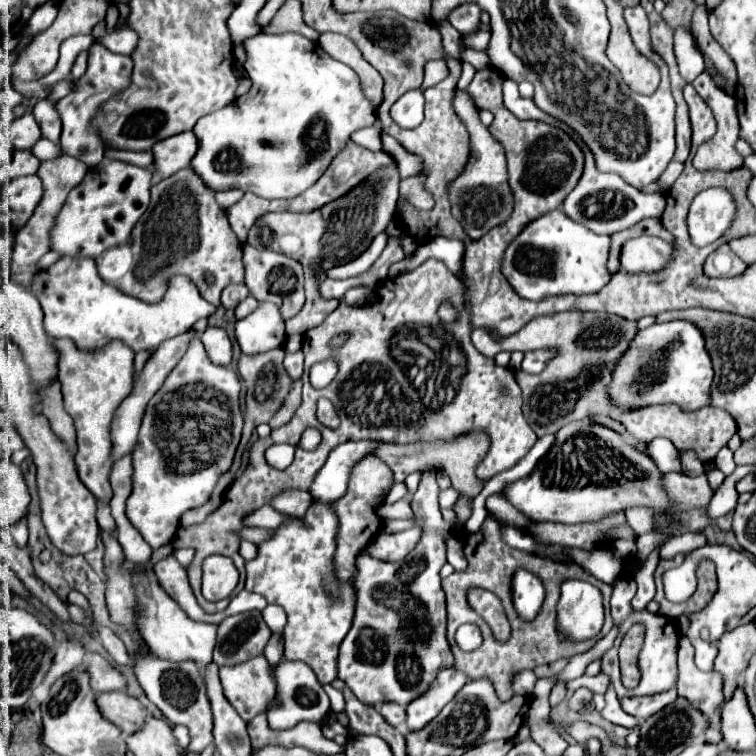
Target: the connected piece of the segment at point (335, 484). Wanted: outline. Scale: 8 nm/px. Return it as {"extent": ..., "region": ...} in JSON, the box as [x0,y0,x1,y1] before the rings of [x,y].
{"extent":[310,440,382,502],"region":[[[362,440],[362,442],[346,442],[334,448],[318,472],[316,480],[311,484],[310,494],[321,502],[334,502],[340,499],[347,490],[350,472],[360,458],[372,456],[382,442]]]}

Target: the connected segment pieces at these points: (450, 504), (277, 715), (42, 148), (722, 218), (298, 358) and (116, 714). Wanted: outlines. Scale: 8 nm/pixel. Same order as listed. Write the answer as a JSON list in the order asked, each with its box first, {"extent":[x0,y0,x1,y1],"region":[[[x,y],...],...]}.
[{"extent":[440,488,458,508],"region":[[[454,488],[440,492],[440,508],[454,508],[456,500],[458,500],[458,492]]]},{"extent":[266,660,330,730],"region":[[[282,660],[276,666],[270,666],[270,670],[272,670],[272,676],[276,682],[276,698],[278,698],[278,704],[268,706],[268,710],[266,710],[268,726],[272,730],[286,730],[286,728],[296,726],[298,722],[320,724],[328,716],[330,700],[308,664],[296,662],[296,660]]]},{"extent":[32,138,62,160],"region":[[[42,138],[42,140],[32,148],[32,152],[34,152],[40,160],[48,160],[48,158],[58,158],[58,154],[62,152],[62,148],[60,148],[60,144],[54,144],[54,142]]]},{"extent":[688,188,736,244],"region":[[[708,188],[700,192],[694,198],[688,212],[688,232],[692,236],[692,244],[712,244],[732,226],[734,218],[736,200],[728,190]]]},{"extent":[284,350,304,380],"region":[[[296,350],[296,352],[286,352],[286,358],[284,358],[284,368],[288,370],[288,374],[298,380],[302,376],[302,366],[304,366],[304,354],[302,350]]]},{"extent":[98,692,152,736],"region":[[[126,692],[100,694],[98,706],[100,706],[100,712],[110,722],[120,726],[124,736],[130,736],[132,732],[136,734],[136,730],[140,730],[144,726],[144,722],[148,718],[152,718],[152,714],[134,696],[130,696]]]}]

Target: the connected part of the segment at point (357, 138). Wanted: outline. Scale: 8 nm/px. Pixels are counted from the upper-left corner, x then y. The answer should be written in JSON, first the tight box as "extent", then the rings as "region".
{"extent":[352,126,382,152],"region":[[[370,126],[370,128],[362,128],[362,130],[354,132],[354,134],[352,134],[352,140],[354,140],[356,144],[368,148],[368,150],[378,152],[378,150],[382,150],[382,138],[380,138],[380,134],[382,134],[380,128]]]}

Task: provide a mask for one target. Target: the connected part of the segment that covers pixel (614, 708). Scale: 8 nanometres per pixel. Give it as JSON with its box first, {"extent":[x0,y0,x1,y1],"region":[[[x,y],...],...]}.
{"extent":[602,688,640,728],"region":[[[610,688],[606,692],[606,708],[602,710],[602,716],[606,720],[610,720],[612,724],[618,724],[618,726],[624,726],[624,728],[636,728],[640,724],[638,718],[632,718],[630,714],[626,714],[618,702],[618,696],[614,692],[614,688]]]}

